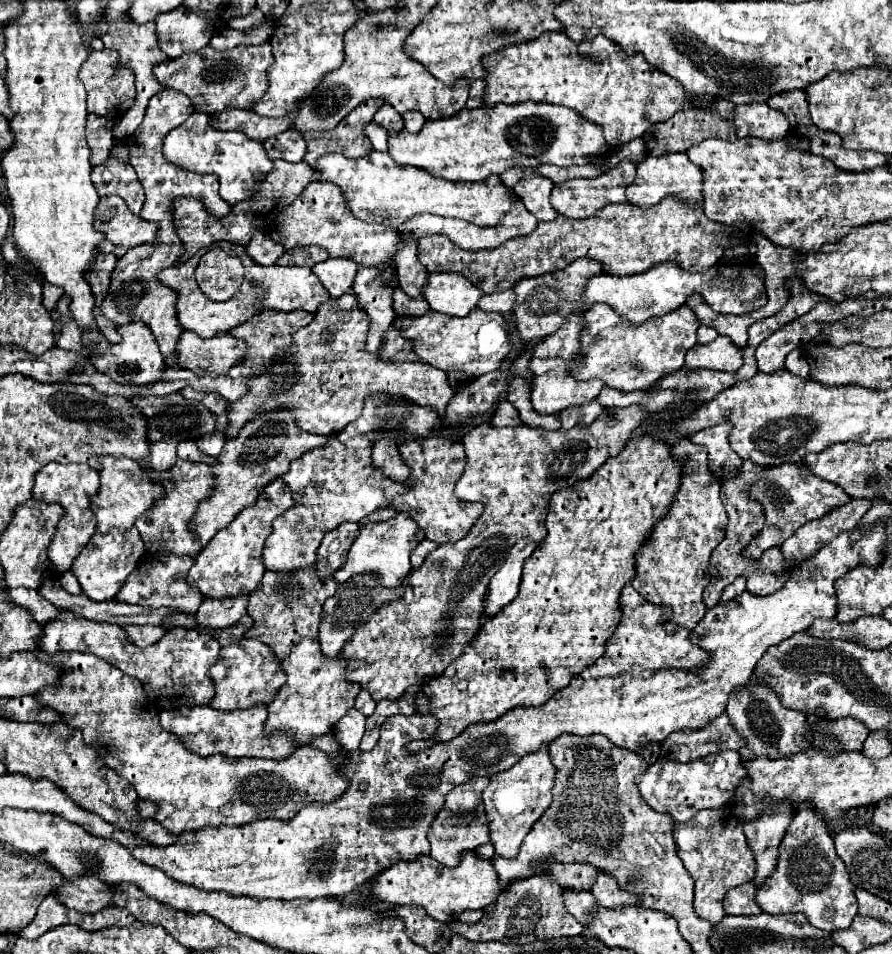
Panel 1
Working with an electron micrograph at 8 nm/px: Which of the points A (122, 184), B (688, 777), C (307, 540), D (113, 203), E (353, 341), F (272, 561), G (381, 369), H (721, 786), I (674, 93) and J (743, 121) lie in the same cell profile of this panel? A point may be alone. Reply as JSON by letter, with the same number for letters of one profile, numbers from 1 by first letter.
{"A":1,"B":2,"C":3,"D":4,"E":5,"F":3,"G":5,"H":2,"I":6,"J":7}

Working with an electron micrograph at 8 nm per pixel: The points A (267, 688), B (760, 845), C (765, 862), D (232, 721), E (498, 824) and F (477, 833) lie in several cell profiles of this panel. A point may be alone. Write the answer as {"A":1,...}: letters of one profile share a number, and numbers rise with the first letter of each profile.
{"A":1,"B":2,"C":2,"D":3,"E":4,"F":5}

